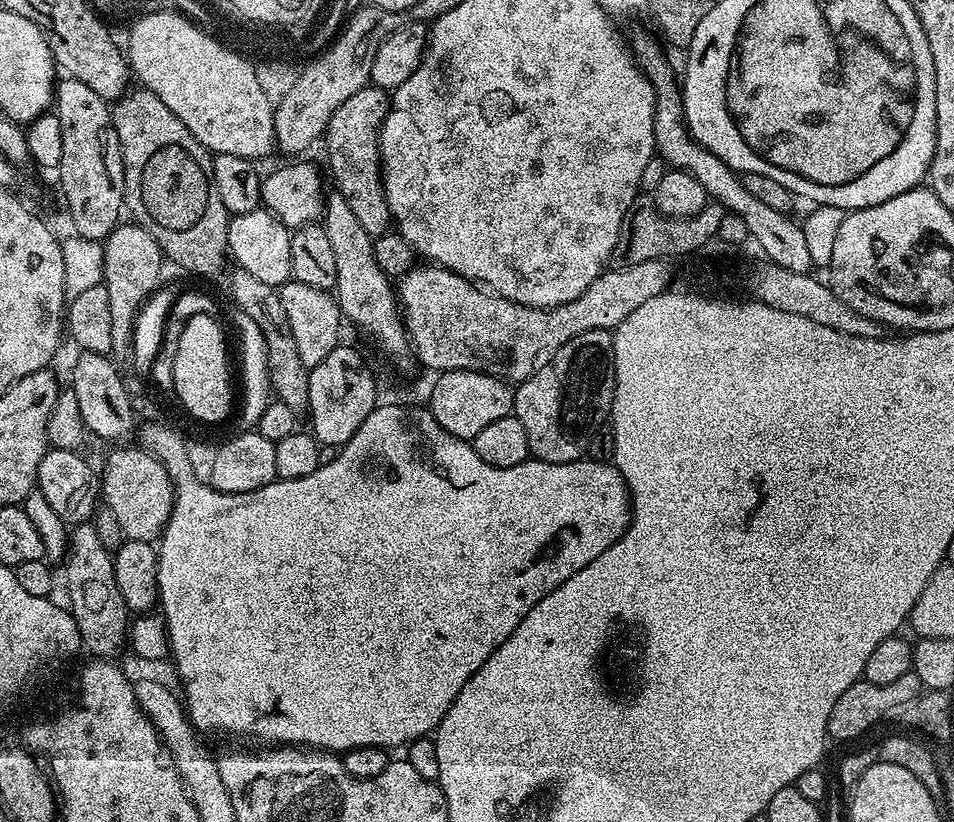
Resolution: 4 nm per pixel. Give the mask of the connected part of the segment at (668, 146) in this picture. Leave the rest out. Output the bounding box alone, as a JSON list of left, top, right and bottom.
[631,36,813,273]

